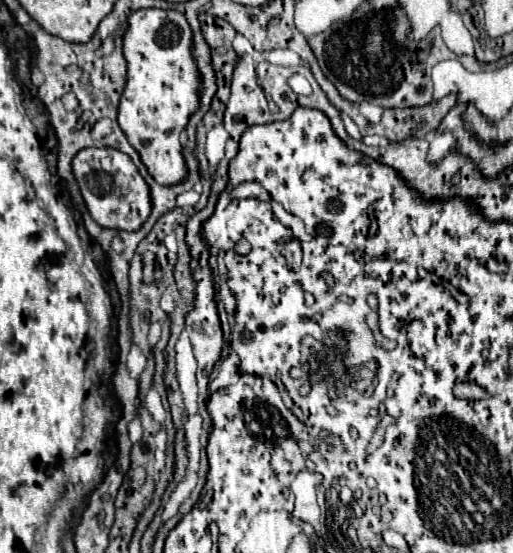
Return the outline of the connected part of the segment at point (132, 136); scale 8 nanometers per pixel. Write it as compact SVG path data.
M145 8L129 16L129 32L125 32L123 52L129 64L127 84L119 102L119 126L125 132L129 144L139 152L143 164L157 184L179 184L187 178L187 166L183 158L183 146L179 134L185 130L189 118L199 108L201 96L201 74L193 58L193 32L187 18L177 10Z

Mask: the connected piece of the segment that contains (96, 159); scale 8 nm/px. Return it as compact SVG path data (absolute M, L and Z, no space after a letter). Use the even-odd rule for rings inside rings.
M85 148L73 160L73 174L77 176L89 214L99 226L135 232L149 218L149 186L127 154L113 148Z

